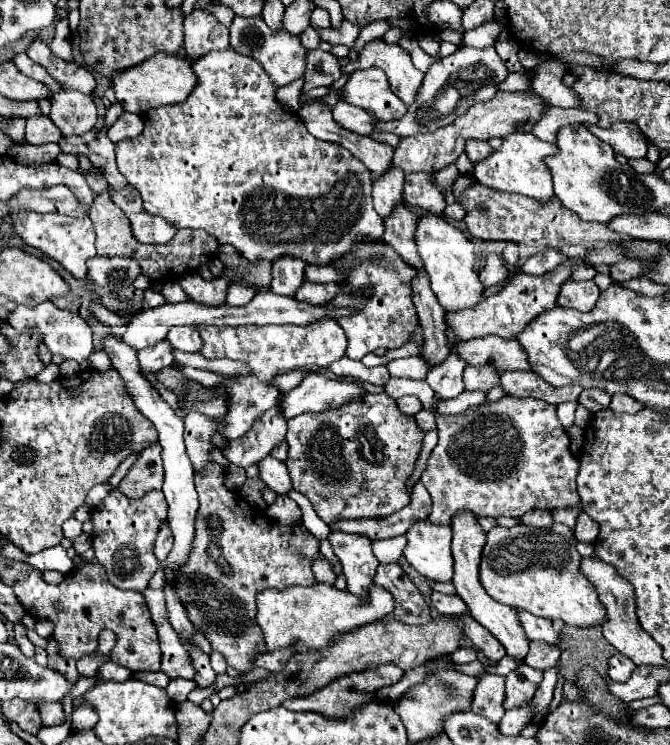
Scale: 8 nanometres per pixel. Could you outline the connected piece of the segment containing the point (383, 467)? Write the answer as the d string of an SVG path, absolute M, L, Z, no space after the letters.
M387 393L367 395L361 403L323 413L301 413L289 419L289 457L285 465L289 469L295 491L303 493L311 501L315 513L327 525L339 519L383 519L403 509L411 499L407 483L421 453L423 435L425 433L419 429L413 417L403 413L399 417L399 407Z

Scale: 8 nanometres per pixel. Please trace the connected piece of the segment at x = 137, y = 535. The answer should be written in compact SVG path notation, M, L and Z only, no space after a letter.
M111 489L109 495L91 509L91 545L97 561L107 571L109 581L125 591L145 591L149 579L159 569L153 555L153 543L167 515L167 501L163 491L149 491L141 499L129 499L119 489Z

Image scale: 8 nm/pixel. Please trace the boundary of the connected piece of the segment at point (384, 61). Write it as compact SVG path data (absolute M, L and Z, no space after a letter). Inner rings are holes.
M375 39L373 43L367 43L365 49L359 53L359 61L351 63L345 69L351 73L353 69L367 67L381 67L389 77L391 91L405 105L411 105L417 99L425 75L419 69L415 69L409 53L401 45L387 45L381 39Z

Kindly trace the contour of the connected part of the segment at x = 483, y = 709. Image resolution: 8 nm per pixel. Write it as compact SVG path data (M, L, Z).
M483 673L473 697L473 713L489 717L493 723L499 723L503 717L503 699L505 699L505 677L495 673Z

